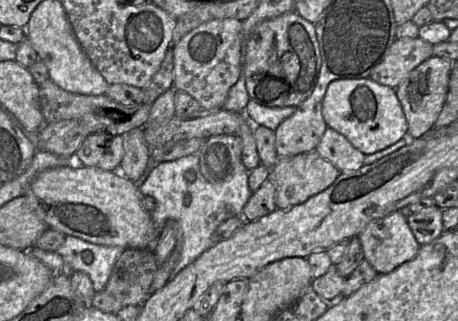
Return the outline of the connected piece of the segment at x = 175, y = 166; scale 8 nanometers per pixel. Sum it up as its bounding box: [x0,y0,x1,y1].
[139,153,252,280]

